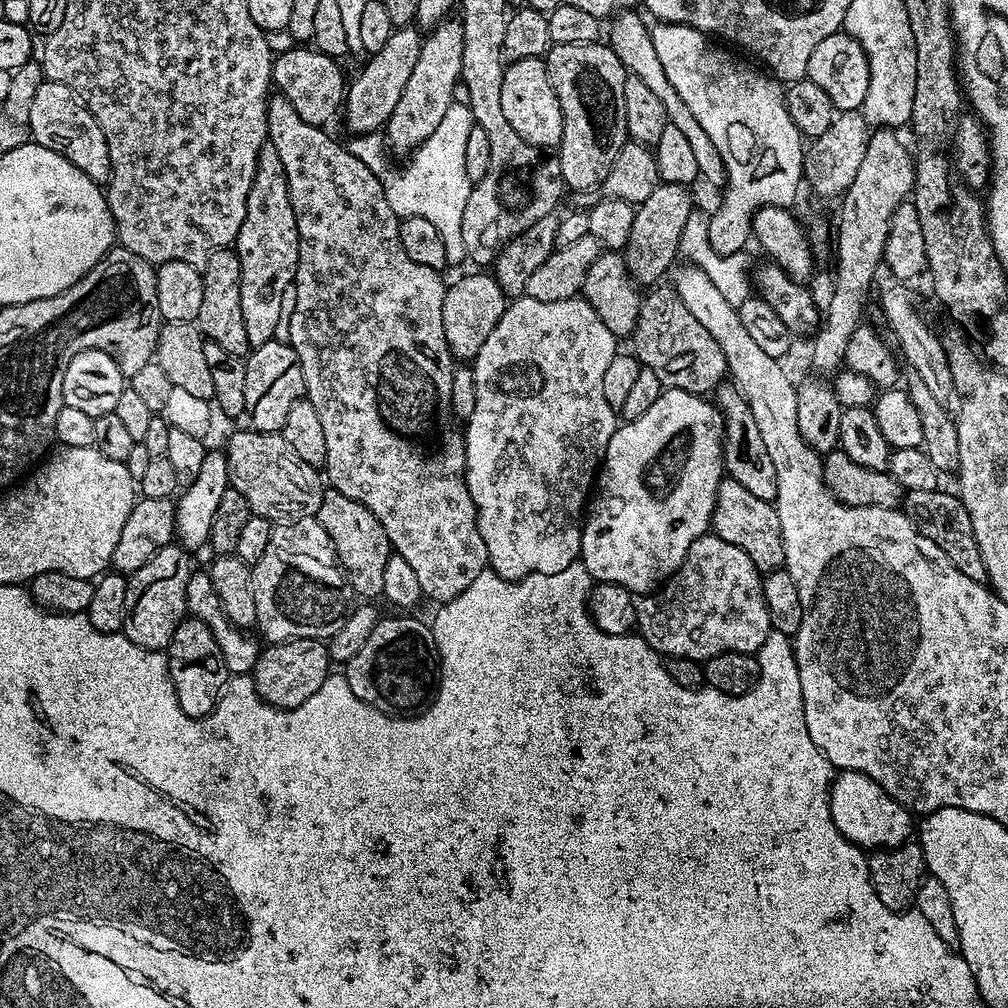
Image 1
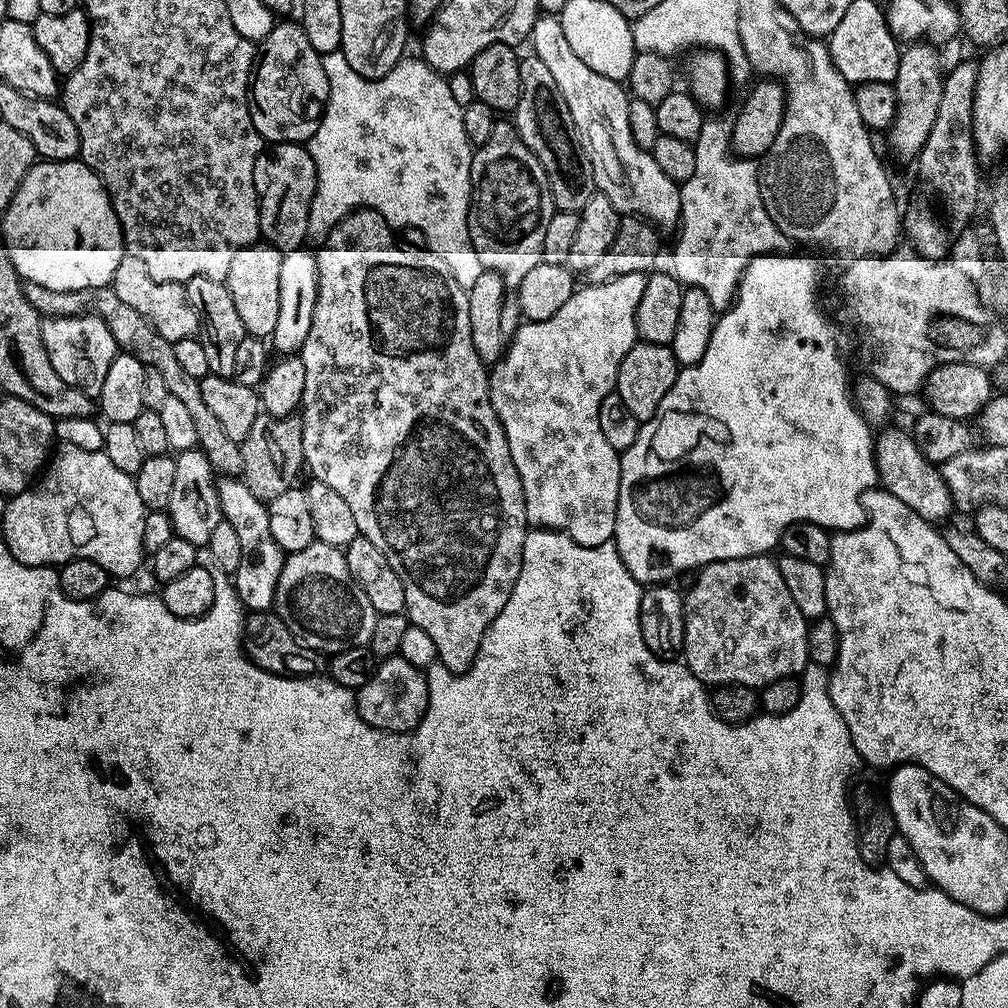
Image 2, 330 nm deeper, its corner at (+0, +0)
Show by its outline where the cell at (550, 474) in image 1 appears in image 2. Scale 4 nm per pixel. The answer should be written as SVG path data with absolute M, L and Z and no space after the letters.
M635 272L634 274L622 274L613 276L612 279L603 282L592 282L589 288L577 287L572 293L570 302L545 320L533 320L521 323L517 330L516 337L511 337L504 353L504 359L495 365L490 372L490 387L488 396L504 428L504 433L510 446L510 454L514 458L514 466L520 475L524 501L526 502L526 514L529 525L540 530L555 530L563 532L565 537L578 541L582 546L591 548L605 547L616 535L616 511L618 510L618 482L620 481L620 453L606 442L606 434L602 434L602 426L598 422L598 414L602 410L602 402L614 391L616 386L616 375L622 366L622 358L631 348L637 344L636 334L636 307L642 302L642 290L644 289L645 273Z

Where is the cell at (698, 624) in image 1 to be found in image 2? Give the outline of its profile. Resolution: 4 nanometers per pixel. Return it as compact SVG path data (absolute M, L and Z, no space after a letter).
M765 554L762 556L747 556L746 558L730 558L729 560L718 560L713 564L708 564L705 568L699 569L695 573L696 581L692 584L692 589L684 596L684 651L682 653L683 663L688 665L688 669L699 678L704 686L719 686L722 684L745 684L757 690L764 685L781 680L787 676L799 677L800 671L804 667L809 667L808 658L808 625L802 610L798 610L798 605L794 603L794 597L790 595L790 589L786 582L782 582L779 563L772 556Z

